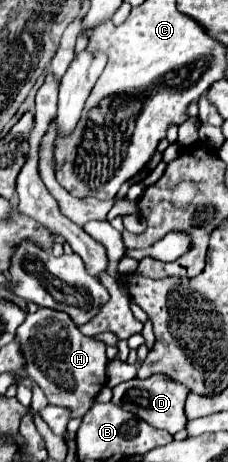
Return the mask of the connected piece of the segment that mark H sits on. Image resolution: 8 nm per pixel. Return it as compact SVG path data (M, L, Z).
M53 309L29 313L17 329L17 339L25 355L25 371L29 379L33 379L43 389L49 403L69 409L71 417L83 417L105 385L105 345L81 335L69 315Z

